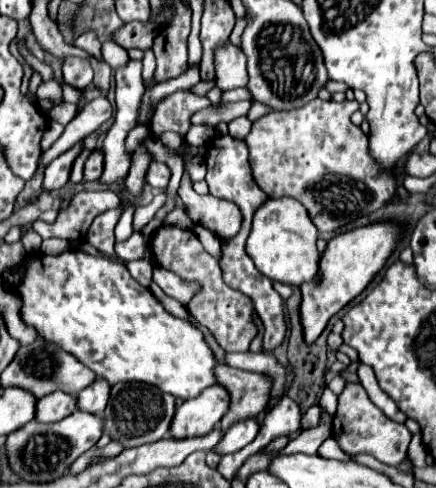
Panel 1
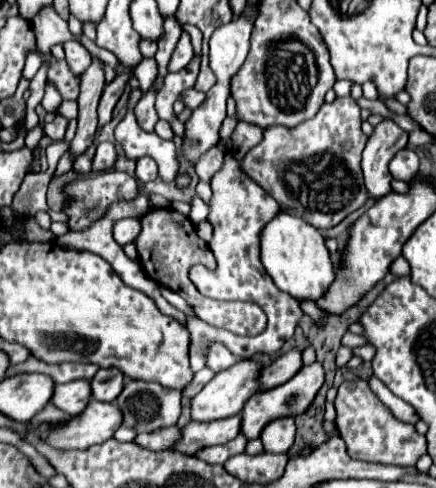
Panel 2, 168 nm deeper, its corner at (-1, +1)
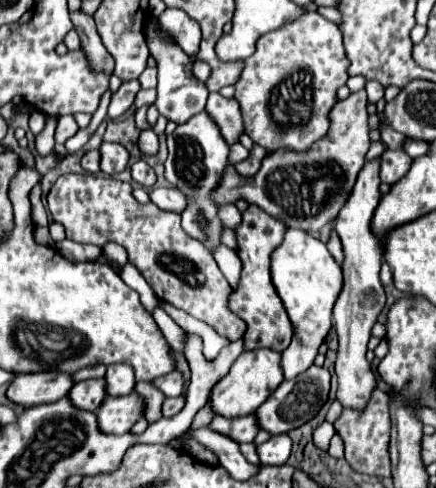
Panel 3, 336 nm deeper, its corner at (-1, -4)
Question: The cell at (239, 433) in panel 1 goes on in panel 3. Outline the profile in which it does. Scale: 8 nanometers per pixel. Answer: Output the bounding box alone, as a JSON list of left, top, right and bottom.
[255,365,331,435]

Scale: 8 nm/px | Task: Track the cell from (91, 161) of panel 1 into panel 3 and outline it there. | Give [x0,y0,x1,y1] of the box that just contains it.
[101,143,129,175]

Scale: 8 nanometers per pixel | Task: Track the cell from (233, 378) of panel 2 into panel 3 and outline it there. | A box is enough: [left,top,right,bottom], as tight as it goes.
[211,349,283,417]

